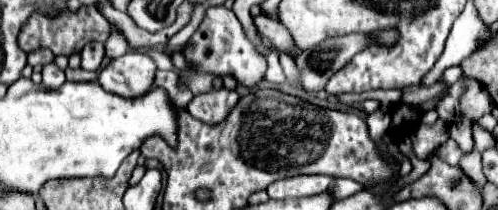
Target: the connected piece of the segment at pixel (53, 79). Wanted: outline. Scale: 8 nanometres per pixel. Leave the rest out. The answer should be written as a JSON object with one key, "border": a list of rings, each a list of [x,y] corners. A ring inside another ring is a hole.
{"border":[[[49,63],[43,67],[43,85],[47,89],[57,89],[63,83],[65,83],[65,73],[55,63]]]}

